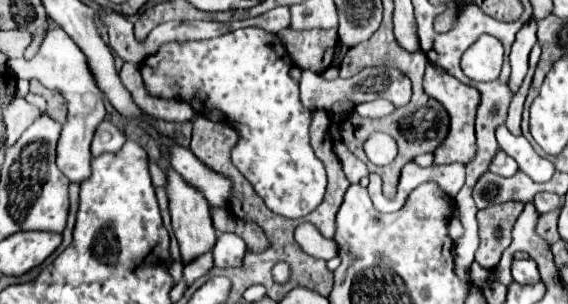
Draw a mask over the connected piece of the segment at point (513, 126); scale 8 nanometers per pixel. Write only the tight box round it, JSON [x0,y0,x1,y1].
[506,92,522,134]

